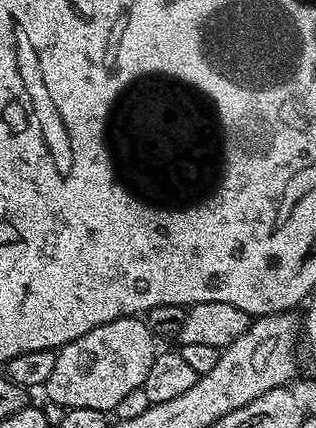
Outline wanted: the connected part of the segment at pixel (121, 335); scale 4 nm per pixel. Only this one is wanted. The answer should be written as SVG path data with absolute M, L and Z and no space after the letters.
M141 316L121 317L112 323L104 323L88 335L80 335L80 339L72 339L72 343L63 345L57 350L58 358L52 375L48 375L44 386L45 395L49 400L60 403L63 409L76 407L92 407L103 411L114 411L117 403L137 388L142 387L144 379L148 379L148 371L152 367L156 356L156 338L150 332L145 320Z

